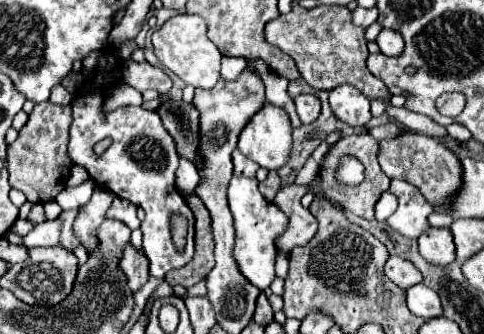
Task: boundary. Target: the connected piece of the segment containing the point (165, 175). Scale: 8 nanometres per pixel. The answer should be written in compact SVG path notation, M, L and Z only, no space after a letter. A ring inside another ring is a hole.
M109 48L101 50L99 62L95 66L95 76L83 84L80 93L85 94L78 94L71 104L73 122L69 128L69 158L75 164L83 166L97 186L107 188L115 192L119 198L125 198L131 204L141 206L145 210L145 219L141 222L142 248L149 258L151 276L163 278L169 270L183 268L187 262L191 262L195 252L195 218L185 198L175 188L175 170L179 158L177 158L175 142L169 136L169 132L163 128L159 114L145 110L141 106L125 106L113 112L103 112L105 95L102 94L101 88L105 87L105 94L116 85L114 72L119 68L121 64L117 54ZM103 138L113 138L113 142L101 156L97 156L93 146ZM171 212L179 212L189 220L187 246L183 254L177 254L171 242L171 228L169 228Z

